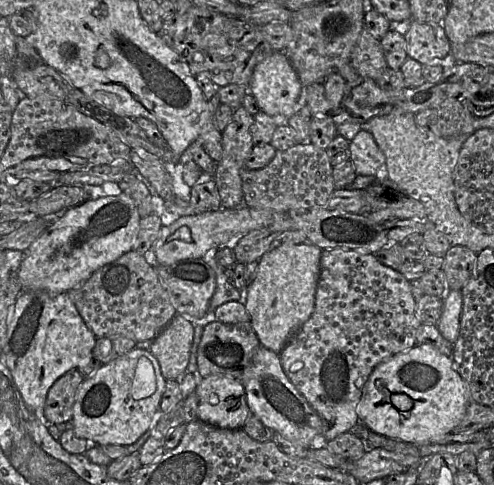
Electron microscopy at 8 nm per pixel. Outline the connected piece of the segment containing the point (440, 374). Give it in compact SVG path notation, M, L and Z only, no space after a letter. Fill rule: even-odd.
M416 344L379 364L357 406L362 425L406 443L422 444L450 433L464 418L470 403L468 384L448 357L429 344Z

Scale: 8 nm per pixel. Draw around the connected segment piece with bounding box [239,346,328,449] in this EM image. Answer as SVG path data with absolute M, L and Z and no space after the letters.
M263 346L258 347L239 380L245 388L251 414L266 427L300 445L316 449L325 447L328 441L323 439L324 421L289 380L279 354Z

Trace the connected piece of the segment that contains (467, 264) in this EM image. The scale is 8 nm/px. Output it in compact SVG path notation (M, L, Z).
M465 246L450 247L442 266L448 290L461 290L472 276L476 262L476 252Z

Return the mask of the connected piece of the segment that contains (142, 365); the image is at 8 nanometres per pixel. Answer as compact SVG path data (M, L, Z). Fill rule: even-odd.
M135 347L103 364L94 375L83 380L76 393L71 428L77 437L88 440L92 445L133 444L148 430L158 410L165 384L166 379L161 374L159 363L153 354L149 350Z

